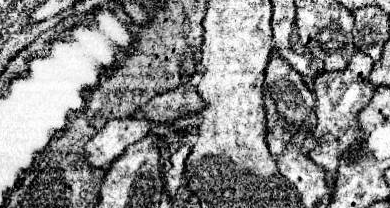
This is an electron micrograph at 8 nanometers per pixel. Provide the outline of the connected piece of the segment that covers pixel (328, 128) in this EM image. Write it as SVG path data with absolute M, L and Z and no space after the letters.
M356 52L346 70L342 72L322 72L318 78L314 78L314 96L316 96L316 116L318 124L314 126L312 134L316 140L316 148L310 152L314 162L322 166L328 174L330 186L334 186L334 174L338 168L338 162L344 154L348 154L352 148L358 146L358 140L362 140L362 132L358 128L358 112L365 108L374 94L374 86L370 84L369 75L374 61L362 52Z

